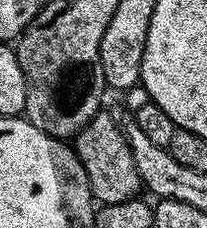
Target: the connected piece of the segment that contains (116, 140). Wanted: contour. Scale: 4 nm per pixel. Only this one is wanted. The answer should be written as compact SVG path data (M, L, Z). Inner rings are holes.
M107 111L96 113L94 119L90 119L90 123L80 129L74 138L74 148L93 198L101 206L133 200L139 194L136 192L141 192L138 167L134 167L134 155L128 146L125 130L122 125L120 129L119 123Z

